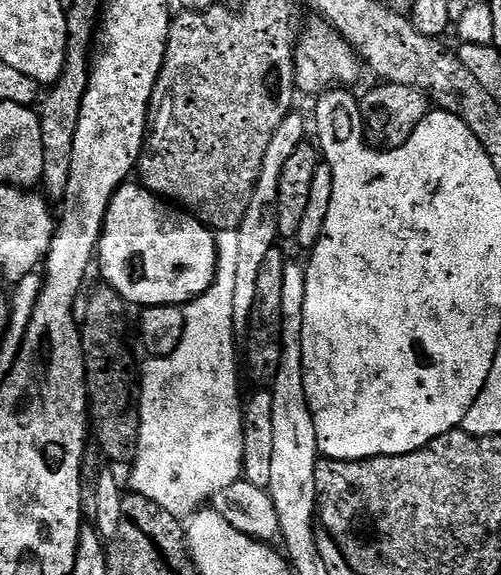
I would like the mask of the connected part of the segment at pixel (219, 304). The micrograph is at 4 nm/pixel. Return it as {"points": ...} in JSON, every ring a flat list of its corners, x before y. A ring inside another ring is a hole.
{"points":[[218,231,216,237,216,272,214,281,206,293,202,293,196,299,183,304,184,309,184,332,182,341,174,353,170,353,161,359,149,358,148,364,144,367,144,375,139,376,140,384,140,436,136,442,136,458,133,460,132,475,129,487,135,494,154,501,154,505,162,505,166,513,174,513,178,517,192,515,200,506,207,504,215,495,222,493,226,485,234,485,243,476,244,458,242,457,242,421,244,413,242,410,242,395,240,399,240,379,236,376,238,371,238,359,236,363,236,339,238,333,234,329,234,288,236,288,236,267,238,266,239,242,238,233,235,231]]}

